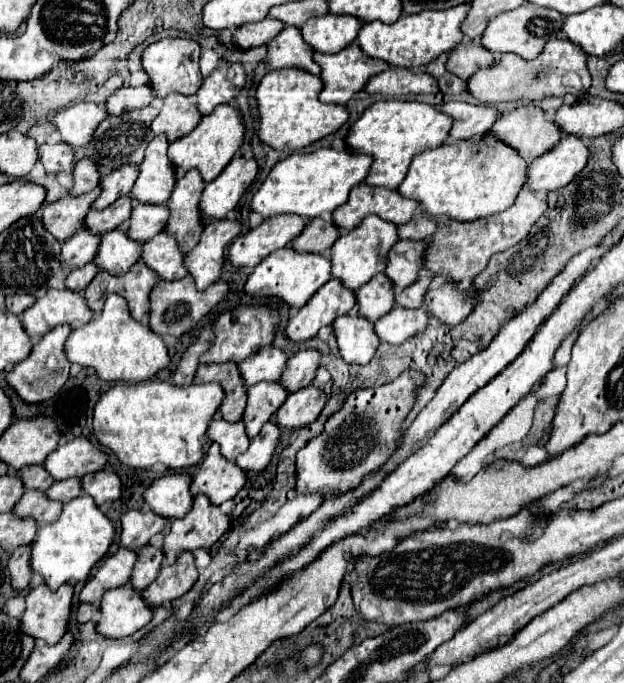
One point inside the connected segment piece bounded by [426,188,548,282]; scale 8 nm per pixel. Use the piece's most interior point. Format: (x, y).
(464, 251)

